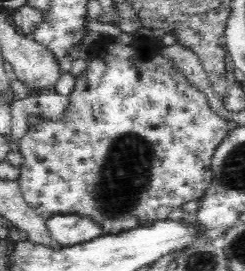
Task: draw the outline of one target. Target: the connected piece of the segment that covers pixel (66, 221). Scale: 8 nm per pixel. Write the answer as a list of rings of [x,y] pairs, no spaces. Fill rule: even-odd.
[[[56,214],[46,218],[46,231],[58,247],[74,247],[102,235],[101,228],[88,217],[79,214]]]

